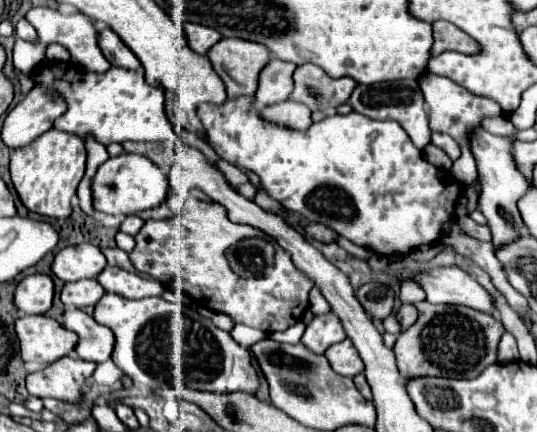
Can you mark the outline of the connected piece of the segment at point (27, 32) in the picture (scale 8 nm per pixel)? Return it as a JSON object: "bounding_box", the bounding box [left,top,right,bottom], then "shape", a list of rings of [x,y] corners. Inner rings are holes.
{"bounding_box":[16,18,36,42],"shape":[[[26,18],[18,20],[18,24],[16,24],[16,36],[22,38],[22,40],[28,40],[28,42],[36,42],[36,30],[34,30],[34,26]]]}

